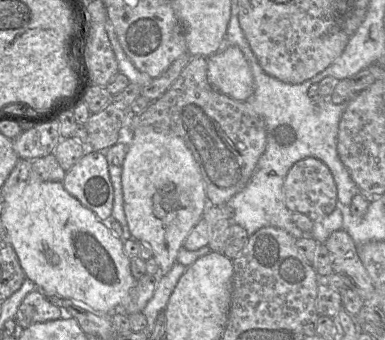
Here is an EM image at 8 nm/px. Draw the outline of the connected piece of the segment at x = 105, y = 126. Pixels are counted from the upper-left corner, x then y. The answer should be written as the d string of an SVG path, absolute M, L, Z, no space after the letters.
M109 103L101 111L91 114L85 123L89 146L98 152L104 152L121 141L130 144L133 134L129 123L135 114L130 109L120 109Z

